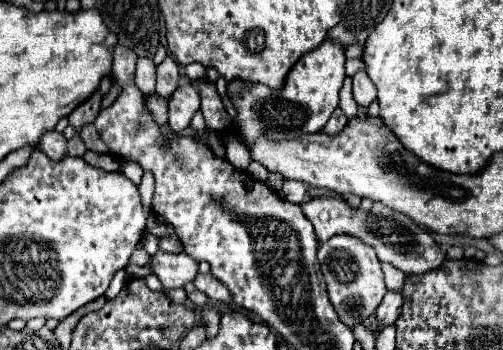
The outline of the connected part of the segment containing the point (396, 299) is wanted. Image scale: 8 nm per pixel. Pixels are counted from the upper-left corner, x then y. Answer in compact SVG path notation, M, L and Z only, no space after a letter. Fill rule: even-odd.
M388 290L382 304L376 310L376 318L384 324L392 324L398 316L400 316L400 308L402 308L402 292L398 290Z

